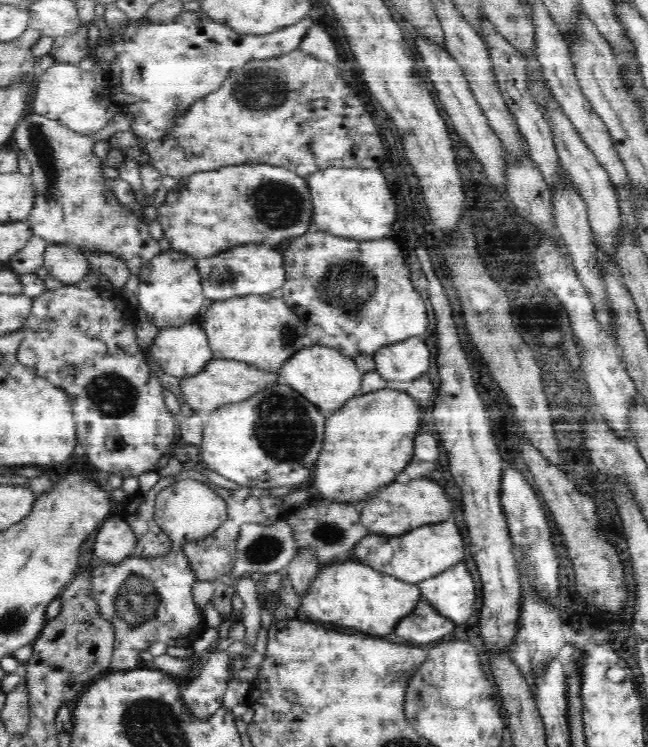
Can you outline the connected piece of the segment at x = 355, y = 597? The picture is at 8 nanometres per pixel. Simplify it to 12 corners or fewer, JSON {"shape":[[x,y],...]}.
{"shape":[[351,559],[320,569],[300,611],[324,627],[395,634],[423,600]]}

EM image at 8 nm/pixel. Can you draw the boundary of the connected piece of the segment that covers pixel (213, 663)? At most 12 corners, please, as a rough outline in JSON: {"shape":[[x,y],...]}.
{"shape":[[226,653],[188,680],[184,700],[200,719],[222,706],[233,675]]}

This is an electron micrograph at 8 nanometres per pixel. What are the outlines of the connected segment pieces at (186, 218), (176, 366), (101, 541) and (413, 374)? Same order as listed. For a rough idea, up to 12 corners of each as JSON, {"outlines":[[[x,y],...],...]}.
{"outlines":[[[270,164],[181,178],[159,223],[196,260],[275,249],[315,220],[308,180]],[[198,324],[158,331],[151,355],[180,384],[213,361]],[[119,515],[98,528],[92,563],[117,565],[132,556],[136,535]],[[423,337],[381,348],[376,370],[390,382],[428,375],[432,352]]]}

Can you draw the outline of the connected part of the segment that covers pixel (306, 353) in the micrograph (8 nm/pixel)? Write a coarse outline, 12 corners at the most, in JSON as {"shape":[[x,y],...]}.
{"shape":[[310,346],[280,385],[324,418],[359,395],[365,374],[337,351]]}

